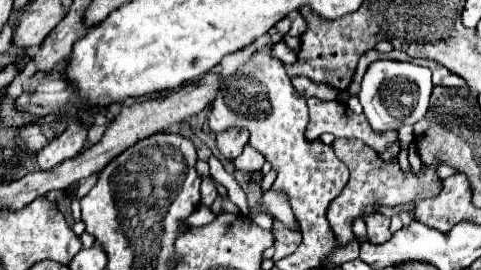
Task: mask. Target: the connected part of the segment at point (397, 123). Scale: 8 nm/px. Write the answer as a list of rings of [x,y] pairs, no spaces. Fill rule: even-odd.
[[[375,61],[369,65],[363,77],[359,101],[363,105],[371,129],[383,135],[387,131],[397,131],[403,125],[415,125],[417,121],[421,121],[427,113],[431,91],[433,83],[431,71],[427,67],[399,61]]]

